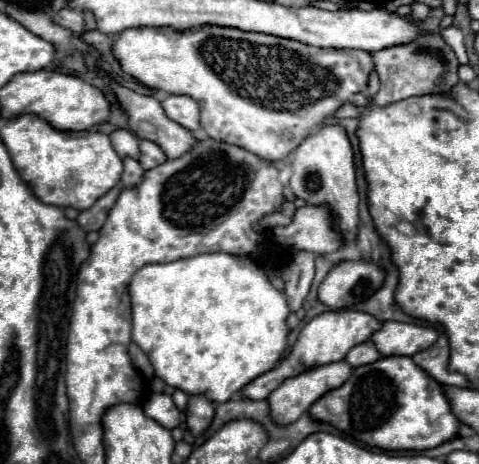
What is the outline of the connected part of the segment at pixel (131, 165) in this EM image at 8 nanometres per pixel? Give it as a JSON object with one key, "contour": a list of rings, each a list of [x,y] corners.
{"contour":[[[127,157],[127,159],[123,159],[123,165],[125,165],[125,169],[123,169],[123,175],[121,175],[121,183],[125,187],[139,185],[141,177],[143,177],[143,167],[139,165],[139,161]]]}

